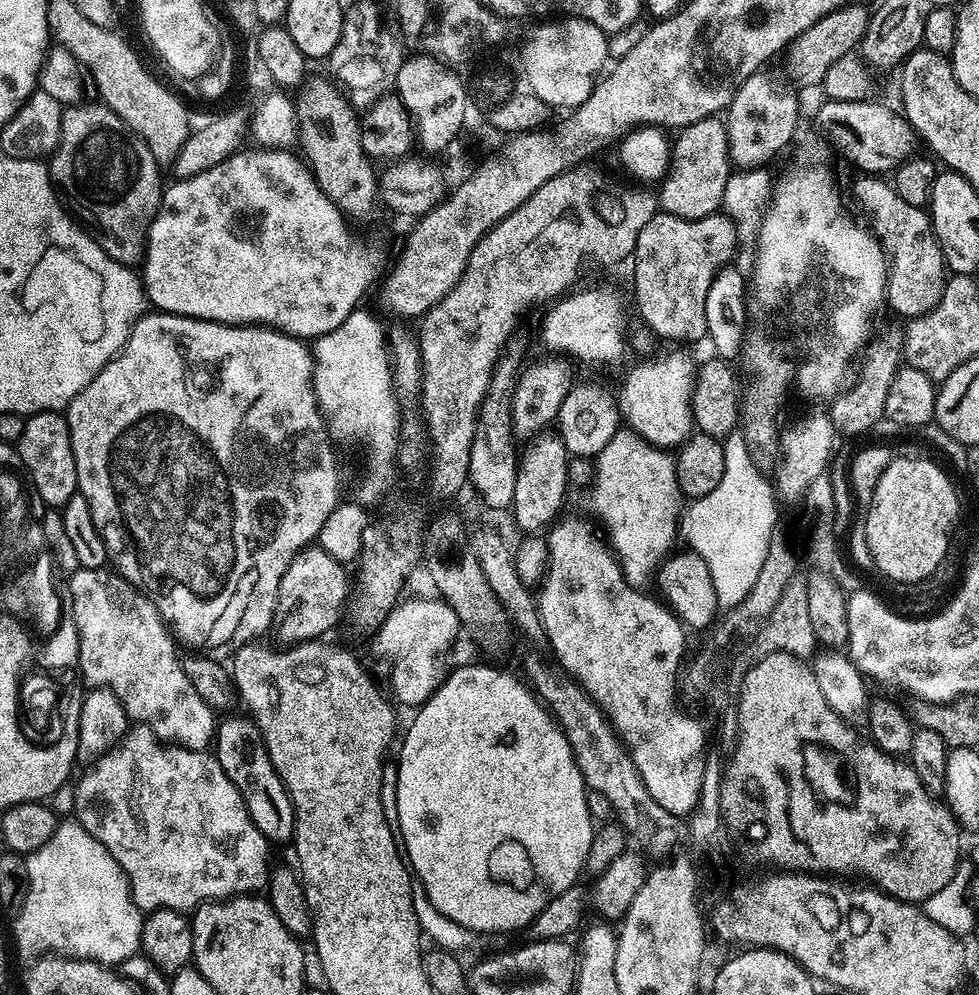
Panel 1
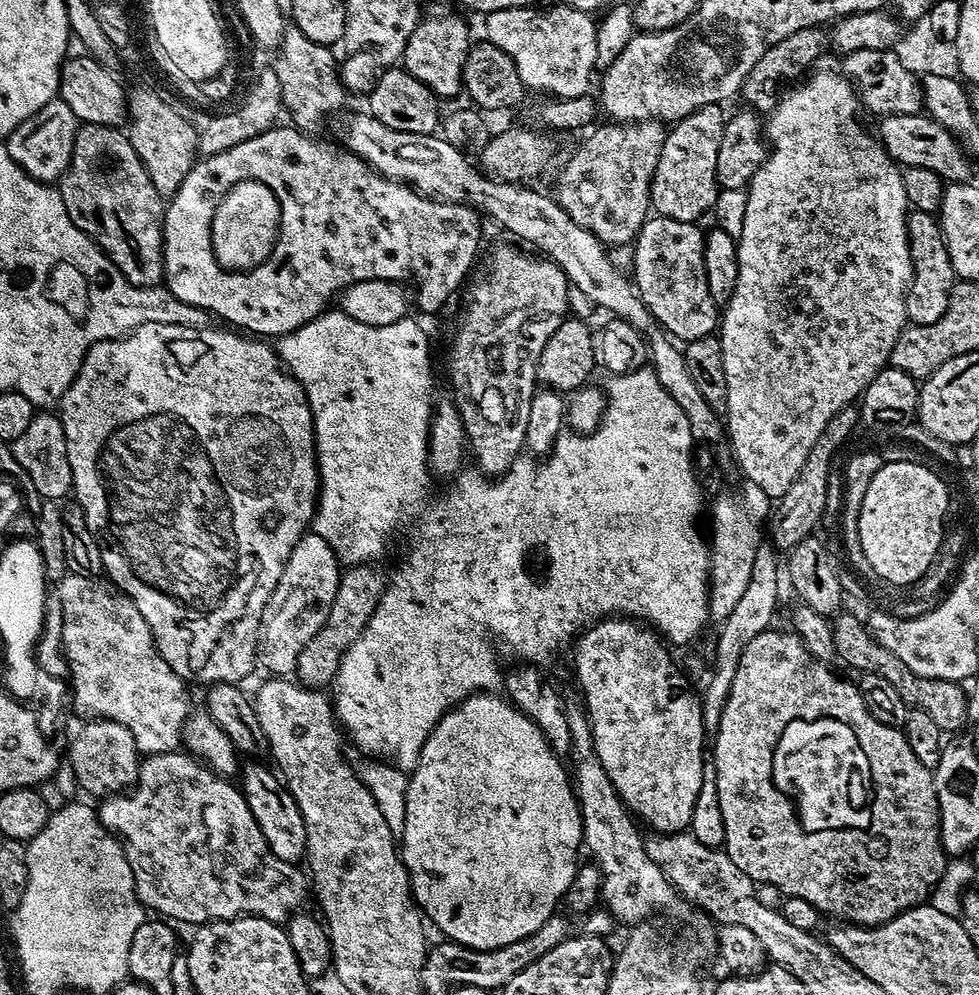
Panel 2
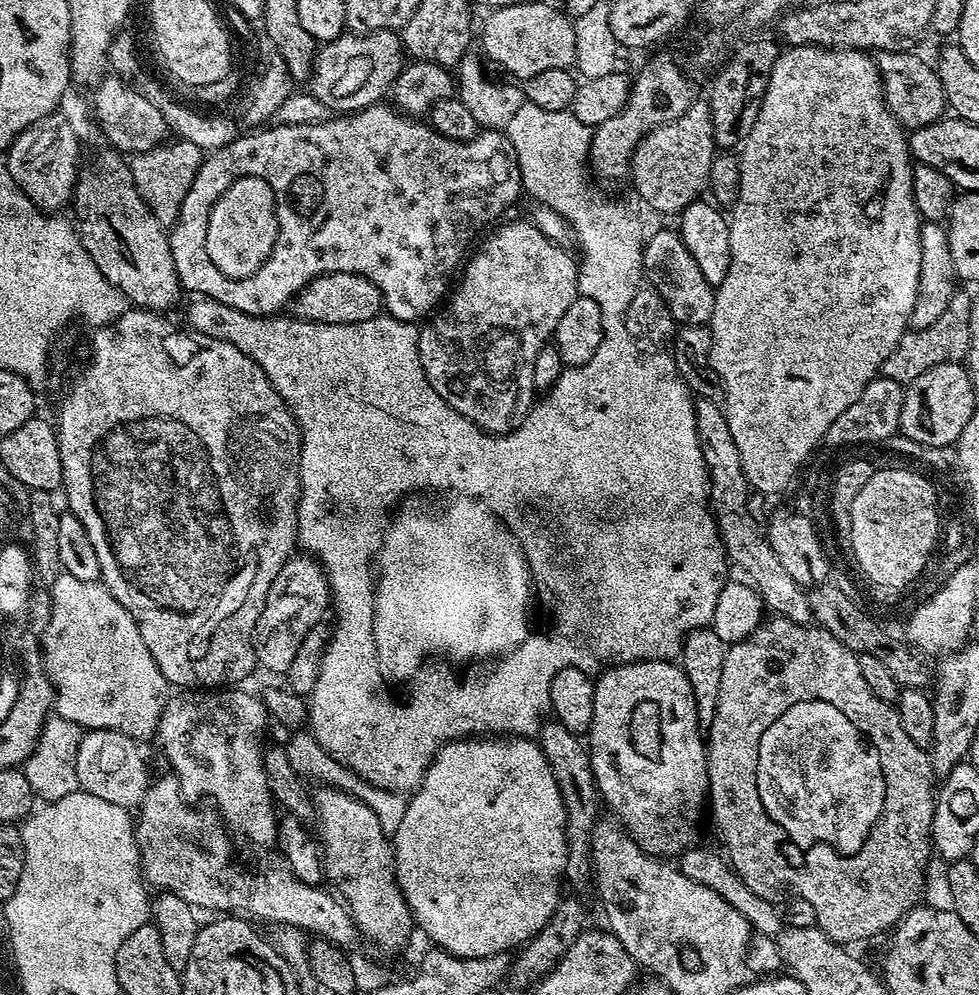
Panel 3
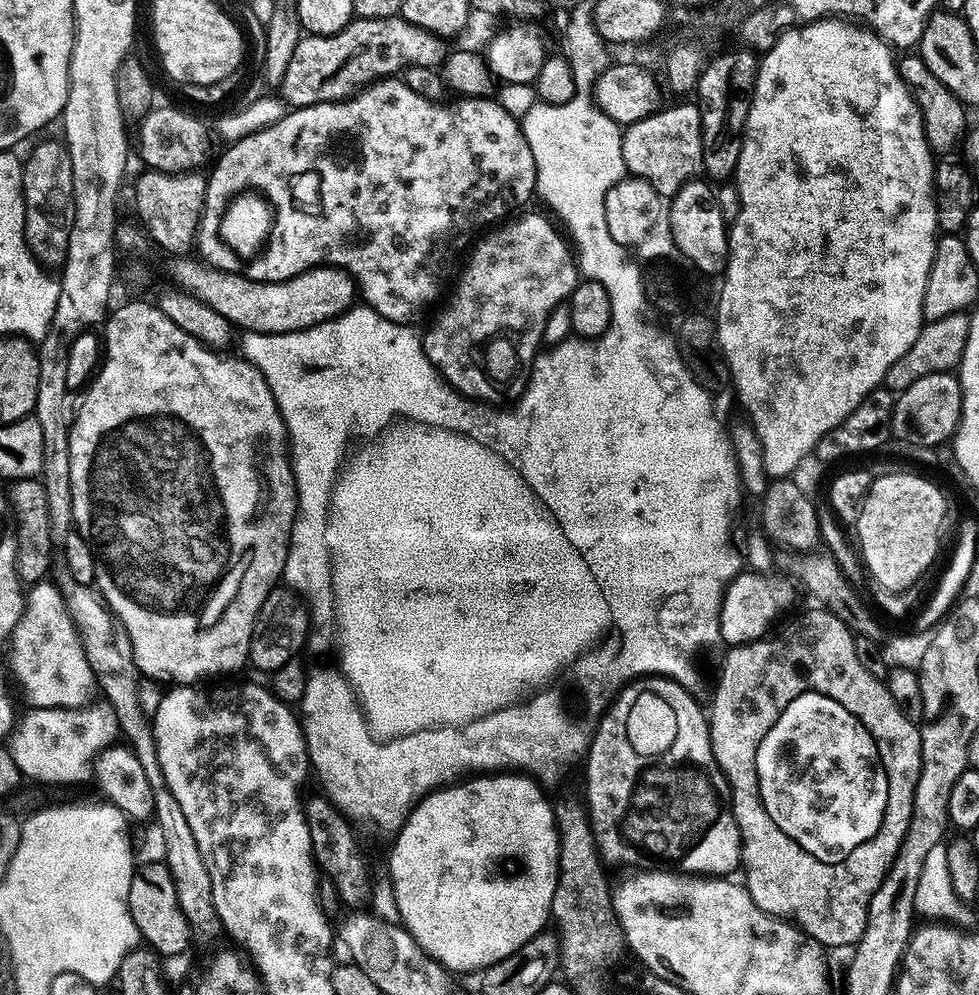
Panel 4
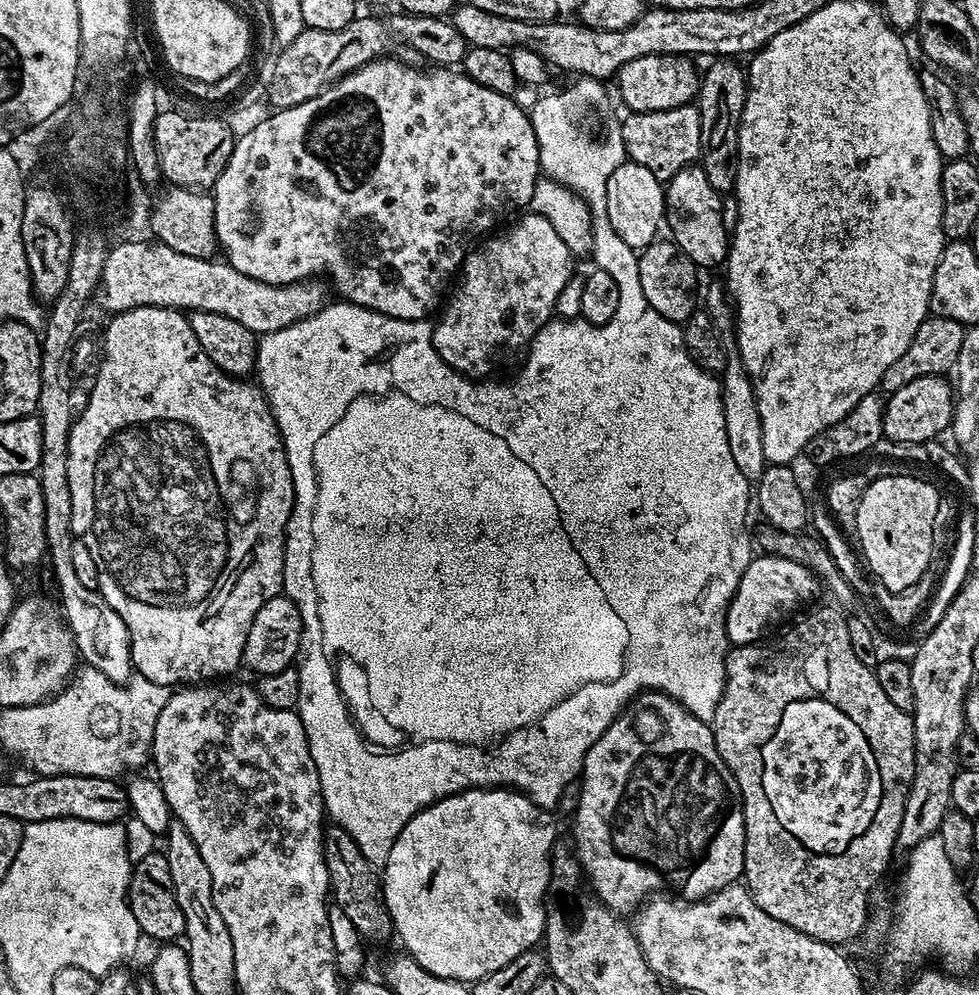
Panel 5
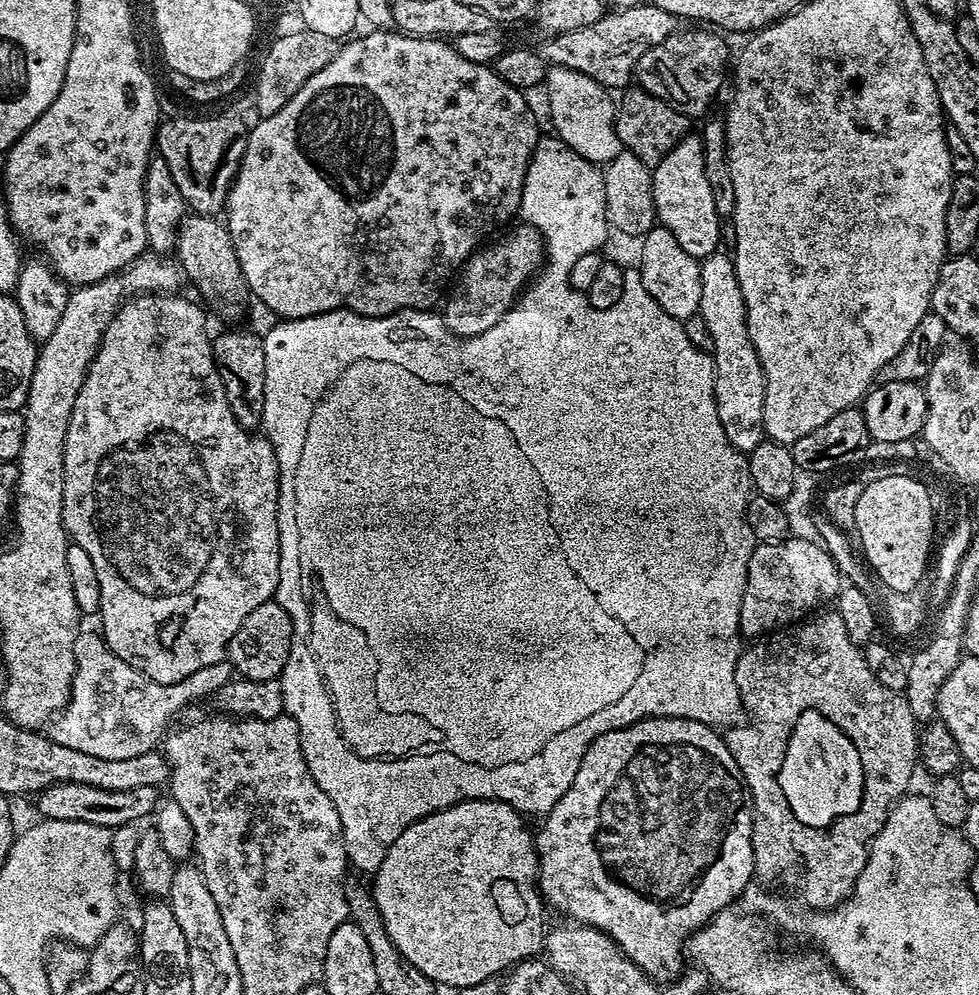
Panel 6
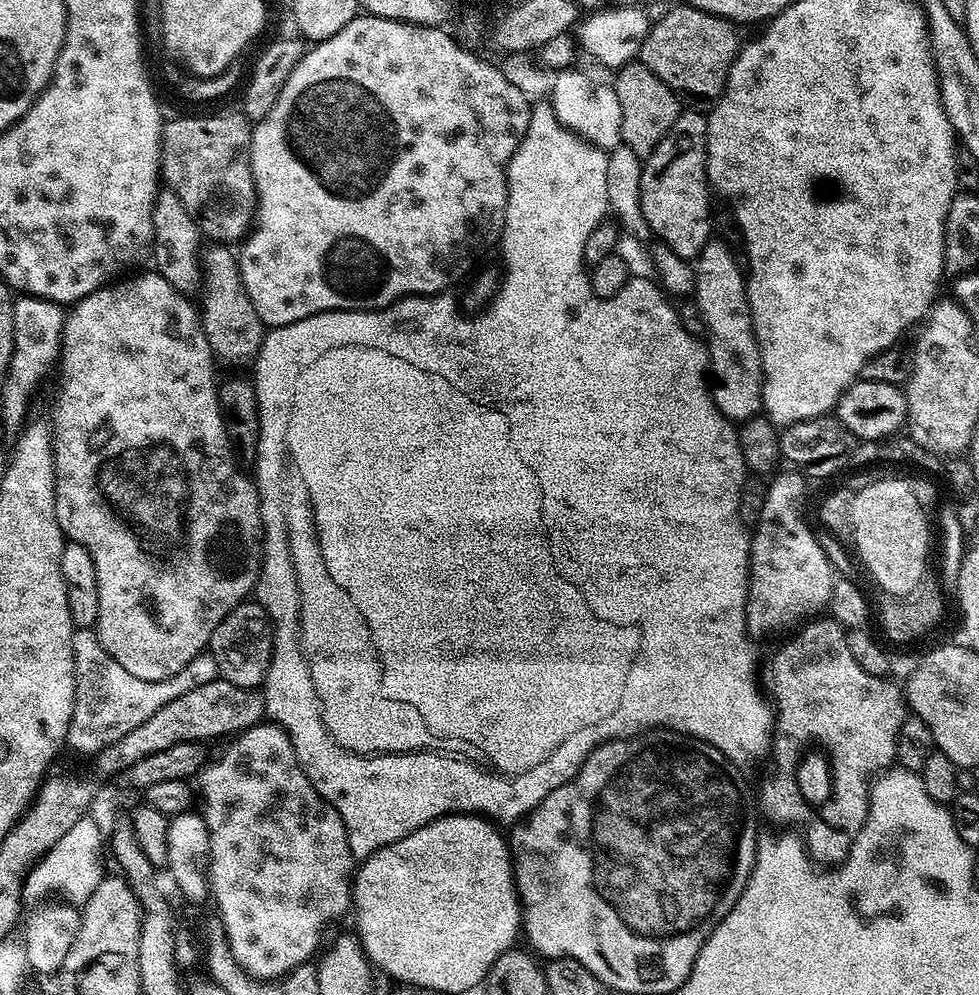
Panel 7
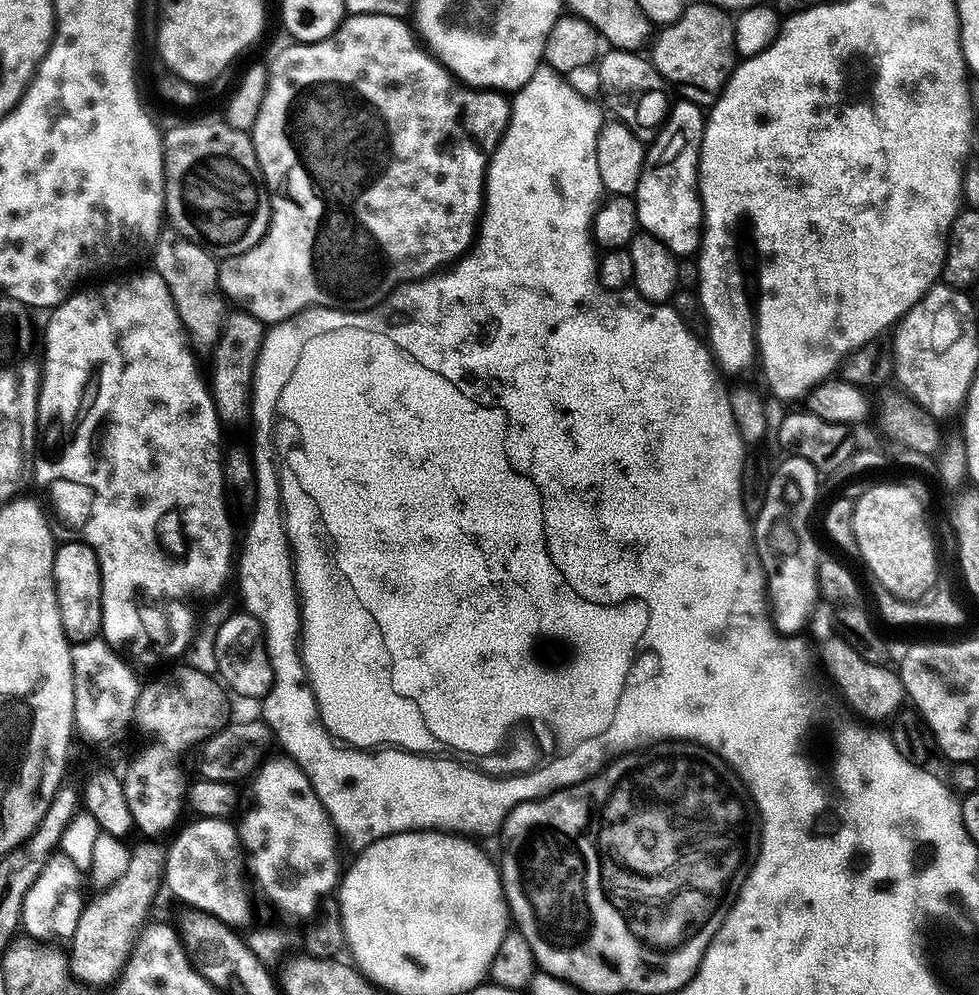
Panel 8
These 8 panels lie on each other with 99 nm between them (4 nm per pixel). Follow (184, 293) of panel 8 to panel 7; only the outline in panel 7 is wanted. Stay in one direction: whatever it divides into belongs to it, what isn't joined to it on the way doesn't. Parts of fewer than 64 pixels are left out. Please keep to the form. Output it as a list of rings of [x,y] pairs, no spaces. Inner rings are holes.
[[[166,186],[161,187],[156,194],[154,210],[152,211],[152,251],[151,259],[156,259],[155,271],[160,273],[174,290],[185,294],[195,293],[202,283],[200,275],[200,254],[202,251],[202,233],[197,228],[194,218],[184,206],[178,194],[174,194]]]

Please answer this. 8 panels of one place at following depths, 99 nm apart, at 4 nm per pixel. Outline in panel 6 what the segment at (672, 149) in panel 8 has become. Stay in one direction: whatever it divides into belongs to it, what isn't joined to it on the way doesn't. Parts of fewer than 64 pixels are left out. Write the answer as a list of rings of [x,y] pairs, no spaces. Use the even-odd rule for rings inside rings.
[[[699,135],[683,136],[674,150],[651,169],[653,202],[658,224],[670,230],[678,245],[697,258],[711,255],[721,247],[720,224],[722,217],[714,210],[714,193],[706,178],[704,142]]]

